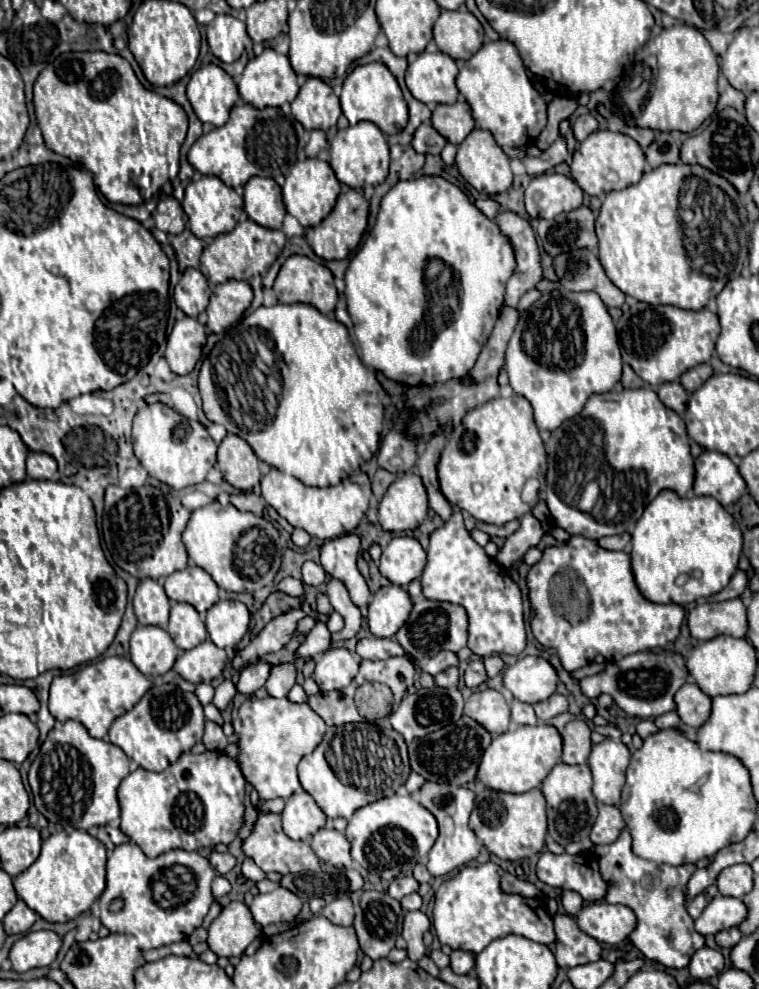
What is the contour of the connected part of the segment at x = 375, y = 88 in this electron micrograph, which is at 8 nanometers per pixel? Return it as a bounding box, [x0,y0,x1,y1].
[340,63,408,135]

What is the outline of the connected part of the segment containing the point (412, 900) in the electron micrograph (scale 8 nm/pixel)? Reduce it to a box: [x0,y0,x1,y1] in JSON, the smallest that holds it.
[400,893,422,911]

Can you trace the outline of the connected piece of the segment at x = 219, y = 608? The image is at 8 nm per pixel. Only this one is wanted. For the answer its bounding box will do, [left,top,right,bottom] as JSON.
[206,601,250,649]

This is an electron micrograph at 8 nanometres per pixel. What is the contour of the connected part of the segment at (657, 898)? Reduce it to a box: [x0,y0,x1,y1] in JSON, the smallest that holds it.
[596,829,704,969]

